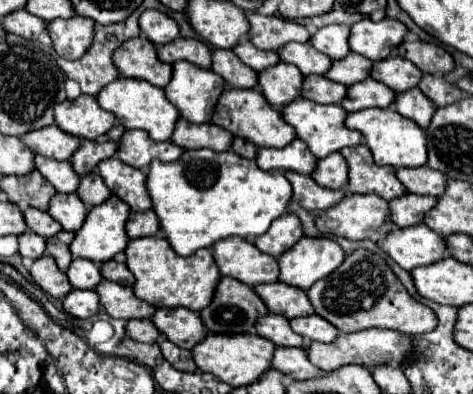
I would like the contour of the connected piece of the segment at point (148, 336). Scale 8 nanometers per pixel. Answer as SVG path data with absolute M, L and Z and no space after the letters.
M130 320L126 324L126 332L136 342L156 342L156 338L160 336L160 332L150 320Z

